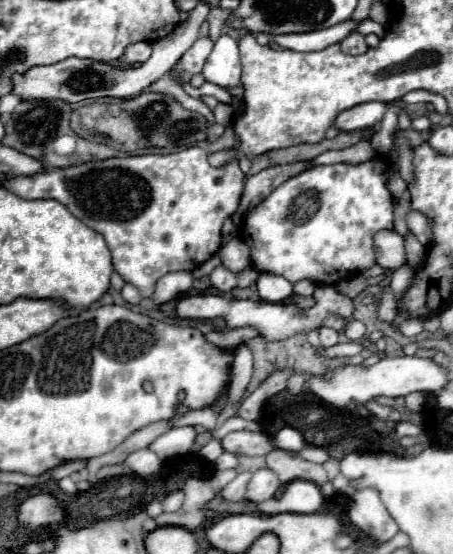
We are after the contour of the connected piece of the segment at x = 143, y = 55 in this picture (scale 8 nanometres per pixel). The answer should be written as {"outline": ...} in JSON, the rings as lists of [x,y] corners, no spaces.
{"outline":[[[141,41],[141,43],[133,43],[129,45],[123,55],[117,59],[119,65],[135,65],[135,63],[145,63],[151,57],[151,43]]]}

